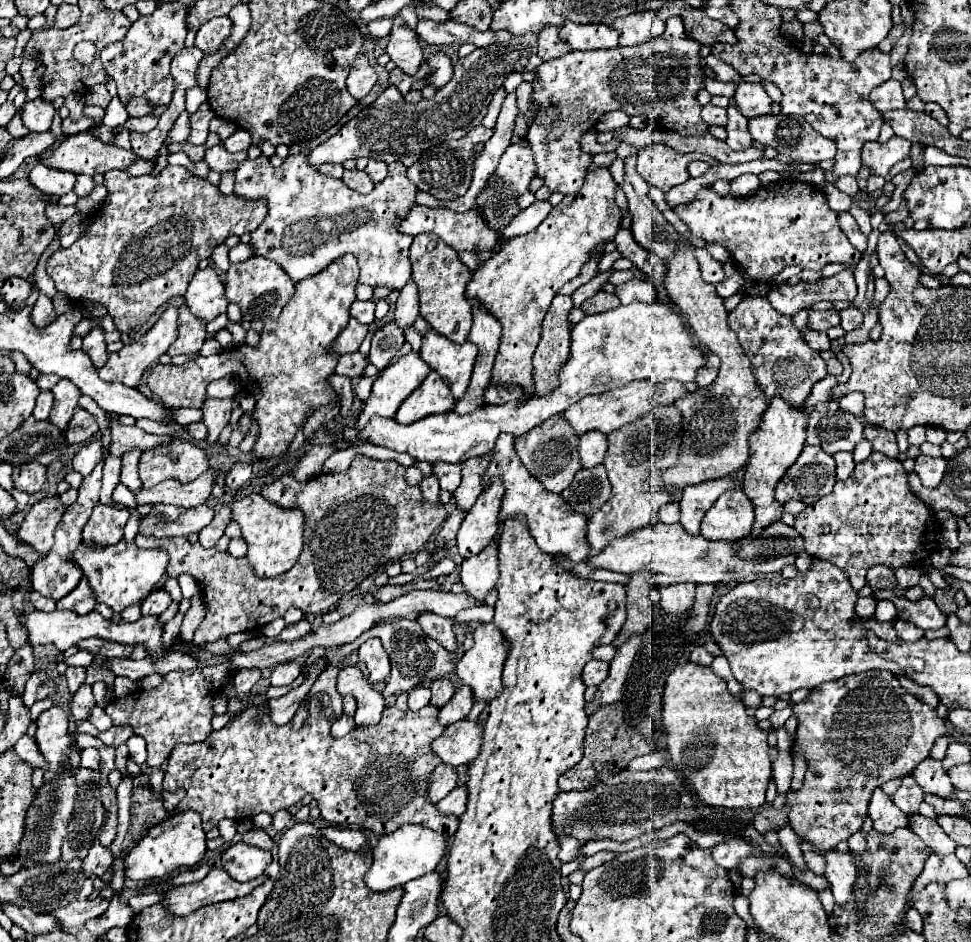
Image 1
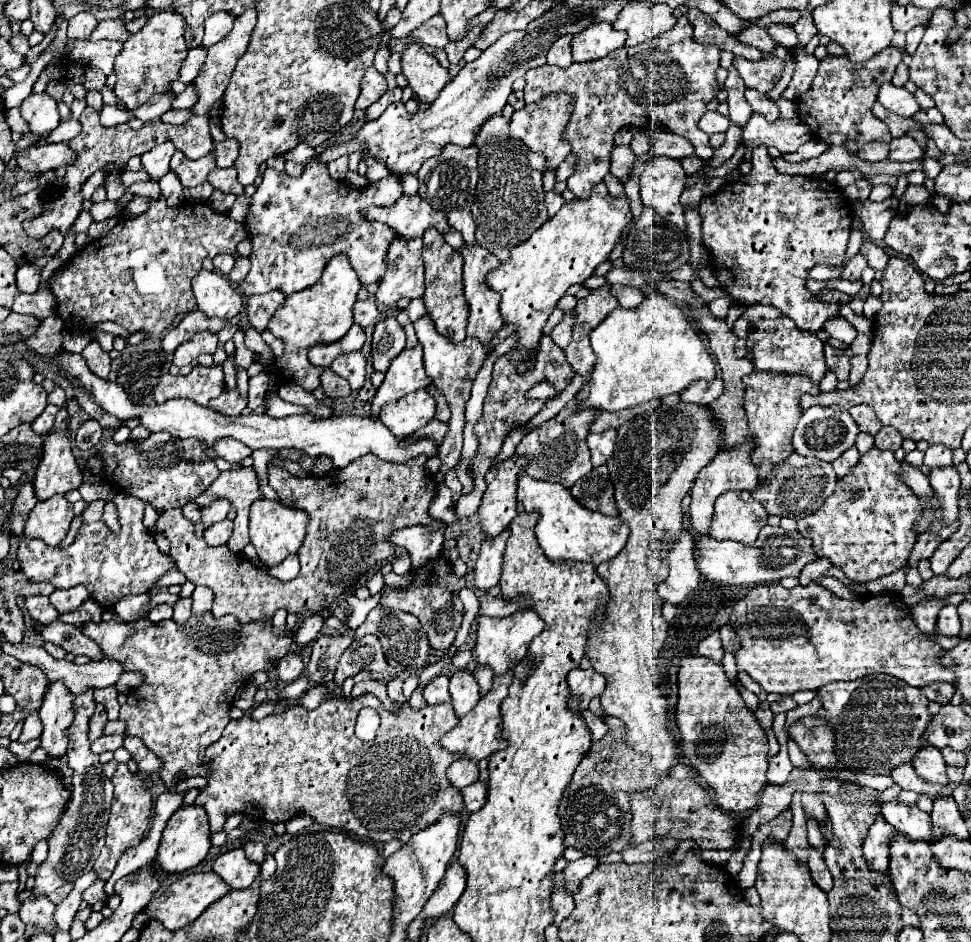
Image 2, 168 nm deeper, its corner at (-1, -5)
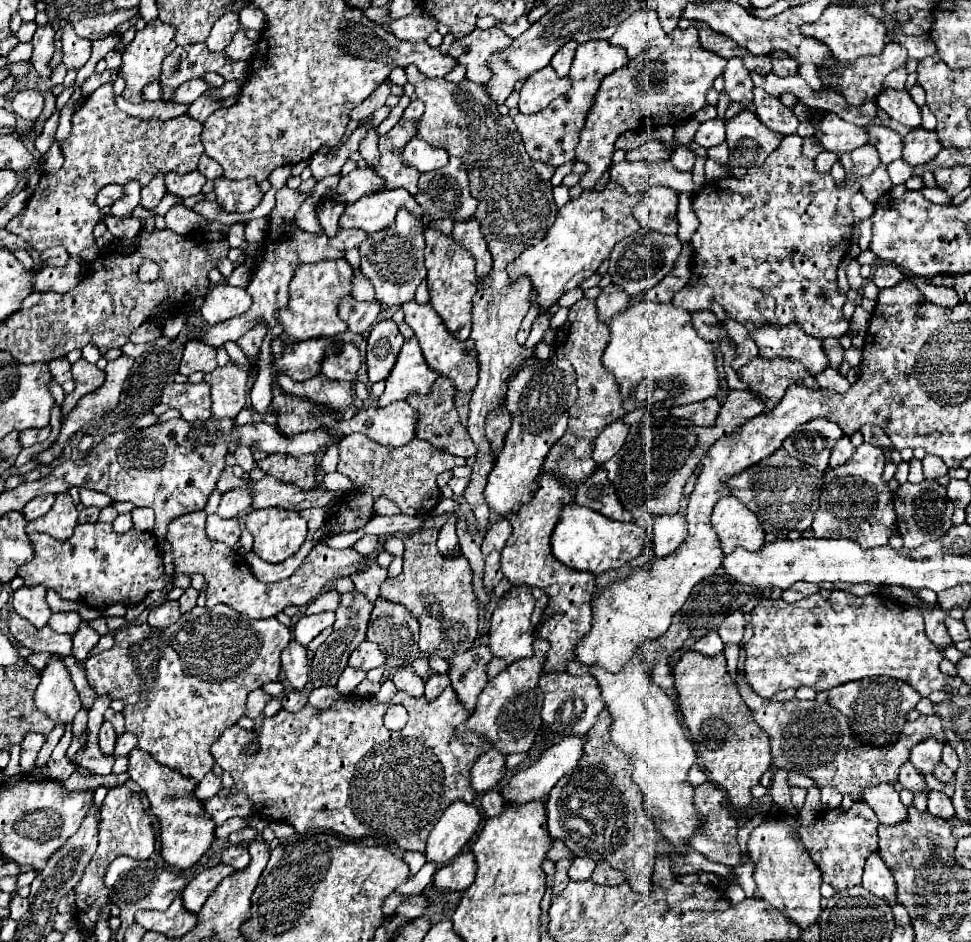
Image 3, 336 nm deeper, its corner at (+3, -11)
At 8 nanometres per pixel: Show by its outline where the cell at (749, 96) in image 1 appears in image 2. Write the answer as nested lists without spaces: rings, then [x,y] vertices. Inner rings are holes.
[[[749,88],[749,90],[745,90],[745,98],[751,104],[753,112],[763,114],[769,122],[773,122],[773,120],[779,118],[779,108],[777,108],[777,104],[773,100],[767,98],[767,94],[761,94],[761,92]]]

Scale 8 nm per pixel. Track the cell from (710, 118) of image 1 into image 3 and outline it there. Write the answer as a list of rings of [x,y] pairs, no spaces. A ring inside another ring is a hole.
[[[713,118],[703,122],[695,132],[695,142],[703,148],[711,148],[725,142],[725,122],[721,118]]]

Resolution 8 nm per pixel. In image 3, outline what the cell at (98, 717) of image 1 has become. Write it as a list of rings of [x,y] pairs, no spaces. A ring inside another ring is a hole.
[[[131,732],[119,734],[115,740],[115,756],[127,756],[133,748],[137,748],[137,738]]]

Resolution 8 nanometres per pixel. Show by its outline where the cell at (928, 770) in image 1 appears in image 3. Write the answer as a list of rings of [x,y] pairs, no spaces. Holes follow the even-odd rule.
[[[927,738],[925,742],[919,742],[913,750],[911,750],[911,758],[909,762],[923,774],[933,772],[933,768],[941,762],[941,742],[933,742],[933,738]]]

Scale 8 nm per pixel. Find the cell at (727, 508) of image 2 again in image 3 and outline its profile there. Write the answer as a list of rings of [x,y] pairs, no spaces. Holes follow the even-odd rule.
[[[725,496],[715,504],[711,526],[719,536],[723,552],[729,552],[737,546],[753,552],[765,544],[765,530],[759,524],[757,516],[749,512],[749,508],[735,496]]]

